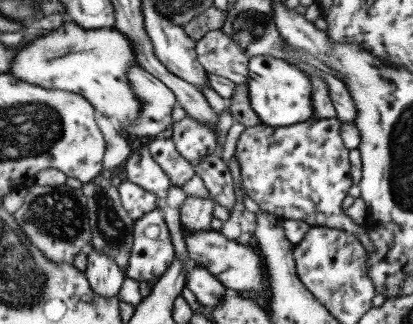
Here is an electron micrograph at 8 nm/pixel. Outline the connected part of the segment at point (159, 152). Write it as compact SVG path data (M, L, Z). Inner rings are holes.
M155 137L148 145L153 160L164 170L171 185L182 187L195 176L195 169L178 153L172 138Z

